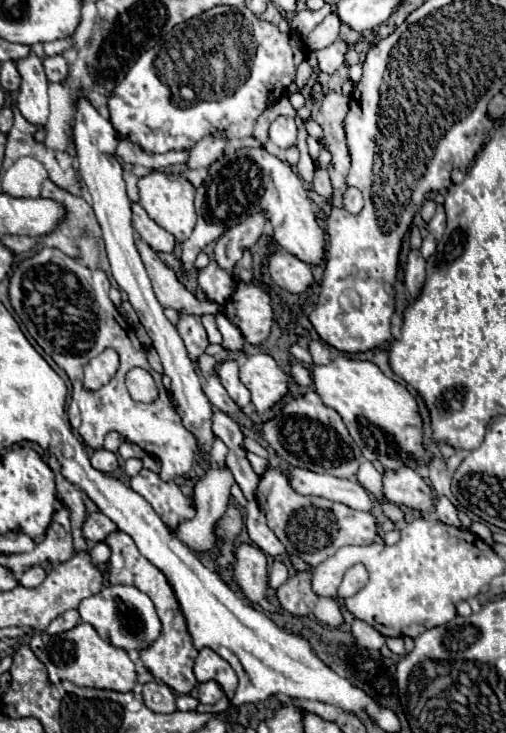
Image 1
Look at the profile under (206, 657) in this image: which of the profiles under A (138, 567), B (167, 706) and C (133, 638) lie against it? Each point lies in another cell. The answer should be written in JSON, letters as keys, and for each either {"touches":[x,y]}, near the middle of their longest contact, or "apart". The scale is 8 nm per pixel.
{"A":{"touches":[193,667]},"B":"apart","C":"apart"}

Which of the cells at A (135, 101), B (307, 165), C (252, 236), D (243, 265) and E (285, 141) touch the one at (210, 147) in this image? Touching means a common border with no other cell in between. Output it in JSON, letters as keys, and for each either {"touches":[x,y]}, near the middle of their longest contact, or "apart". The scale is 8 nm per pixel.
{"A":{"touches":[210,134]},"B":"apart","C":"apart","D":"apart","E":"apart"}

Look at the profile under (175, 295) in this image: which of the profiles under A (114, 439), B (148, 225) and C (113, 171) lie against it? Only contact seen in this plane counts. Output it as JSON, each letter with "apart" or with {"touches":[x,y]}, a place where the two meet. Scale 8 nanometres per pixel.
{"A":"apart","B":{"touches":[146,242]},"C":{"touches":[147,274]}}

